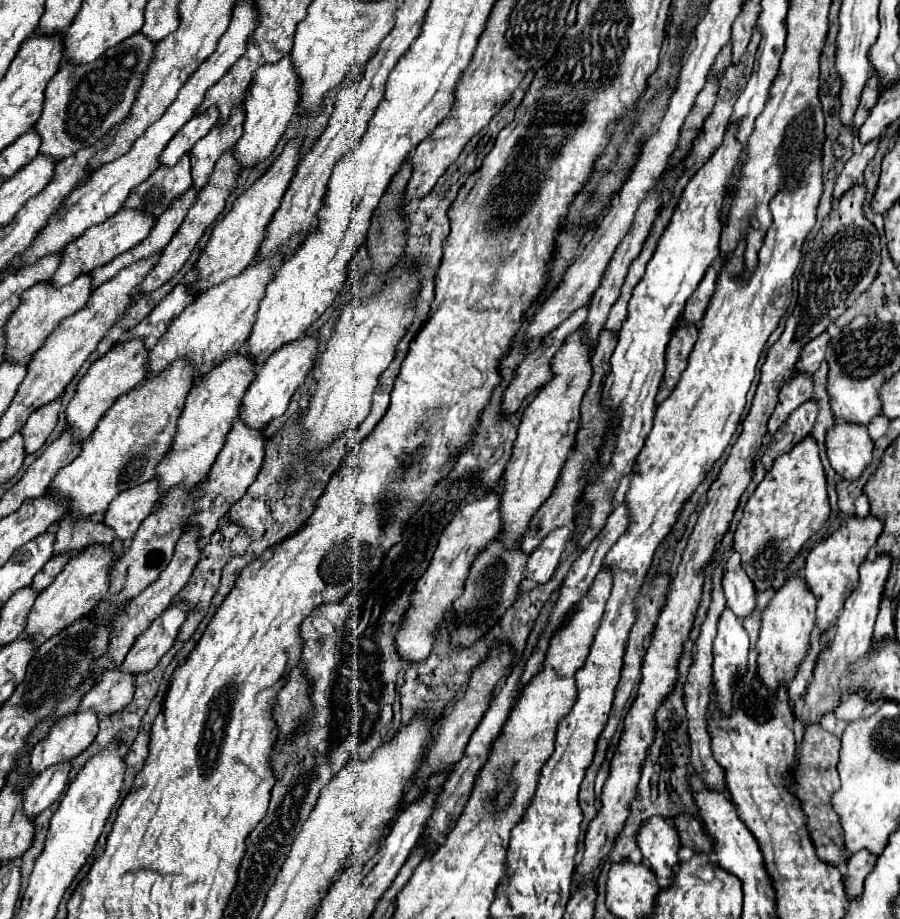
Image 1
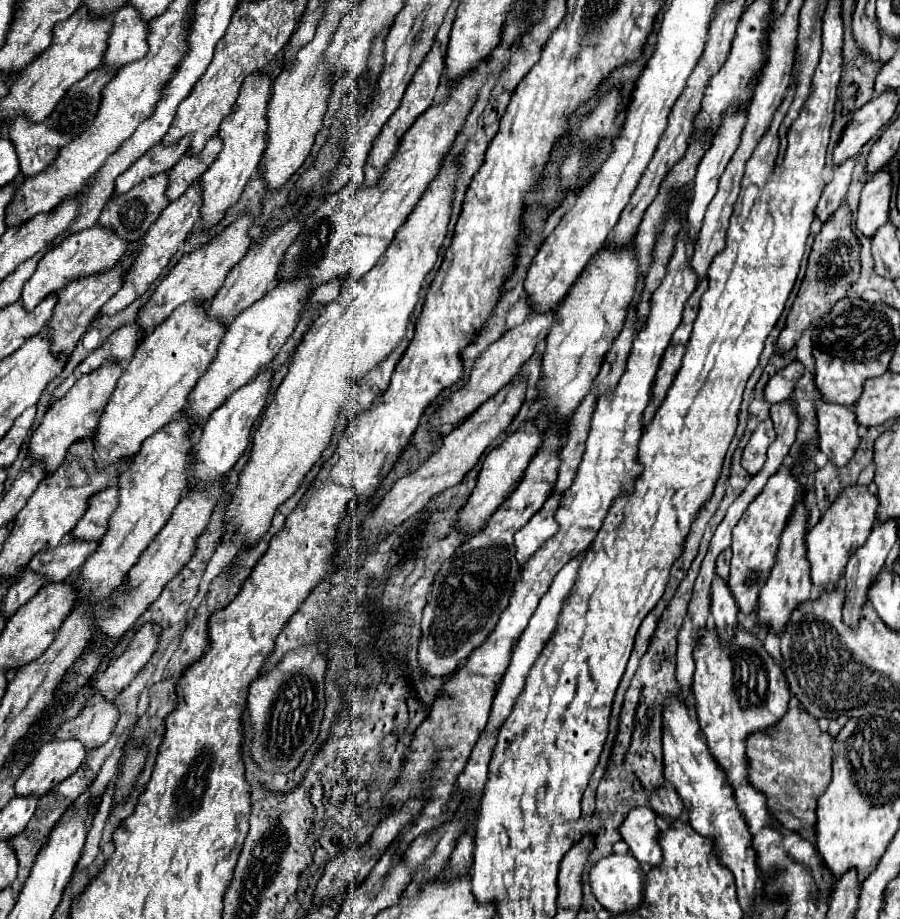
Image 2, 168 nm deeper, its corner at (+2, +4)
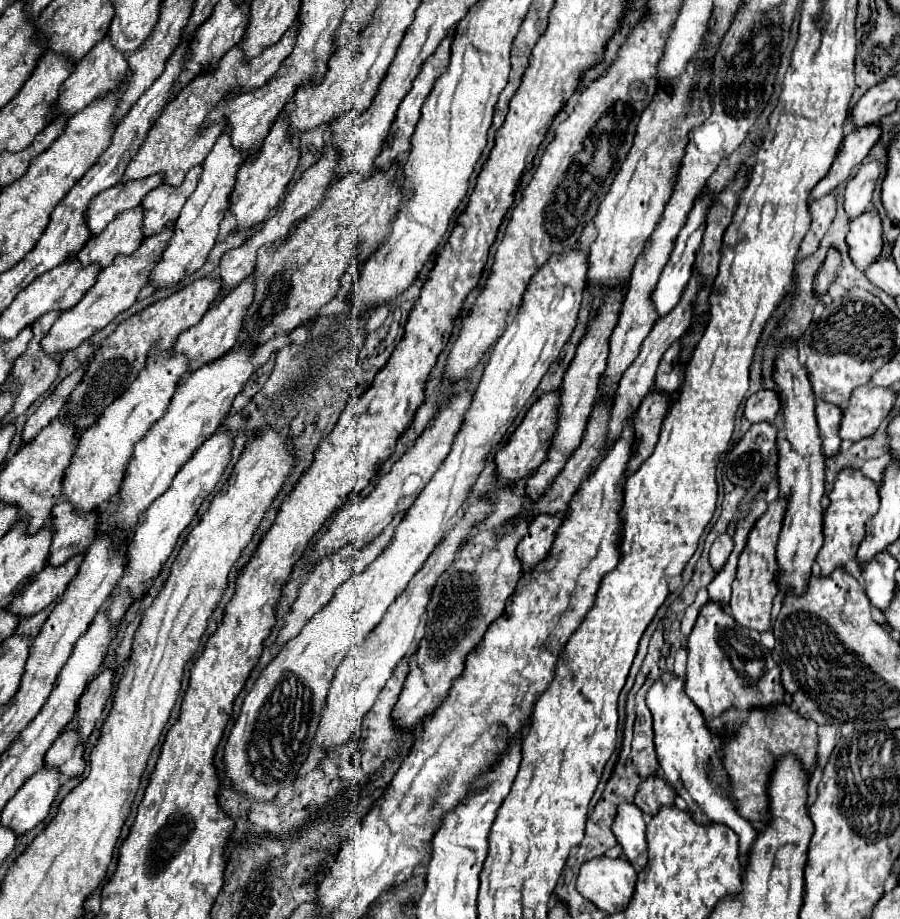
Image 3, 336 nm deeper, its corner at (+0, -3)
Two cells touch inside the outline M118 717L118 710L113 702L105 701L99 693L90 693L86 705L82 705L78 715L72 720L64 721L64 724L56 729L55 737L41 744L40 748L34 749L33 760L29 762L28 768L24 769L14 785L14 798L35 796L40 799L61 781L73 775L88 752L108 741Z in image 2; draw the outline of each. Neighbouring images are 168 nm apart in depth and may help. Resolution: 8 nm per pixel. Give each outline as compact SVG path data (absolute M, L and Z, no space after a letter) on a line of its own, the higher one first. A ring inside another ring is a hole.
M90 693L86 705L82 705L78 715L56 729L55 738L77 740L87 752L104 745L118 721L118 710L111 701L105 701L99 693Z
M55 737L41 744L40 748L36 748L34 751L33 760L29 762L28 768L24 769L14 785L14 798L35 796L40 799L40 797L44 797L48 791L54 789L61 781L73 775L88 753L80 741L60 740Z

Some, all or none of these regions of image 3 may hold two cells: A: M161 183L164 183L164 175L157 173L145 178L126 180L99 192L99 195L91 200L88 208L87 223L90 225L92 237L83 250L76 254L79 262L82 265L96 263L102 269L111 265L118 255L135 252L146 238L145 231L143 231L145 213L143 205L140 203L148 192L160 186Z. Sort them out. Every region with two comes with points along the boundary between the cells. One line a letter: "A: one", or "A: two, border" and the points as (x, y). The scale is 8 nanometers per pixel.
A: two, border (139, 203), (121, 211), (103, 229), (92, 236)

